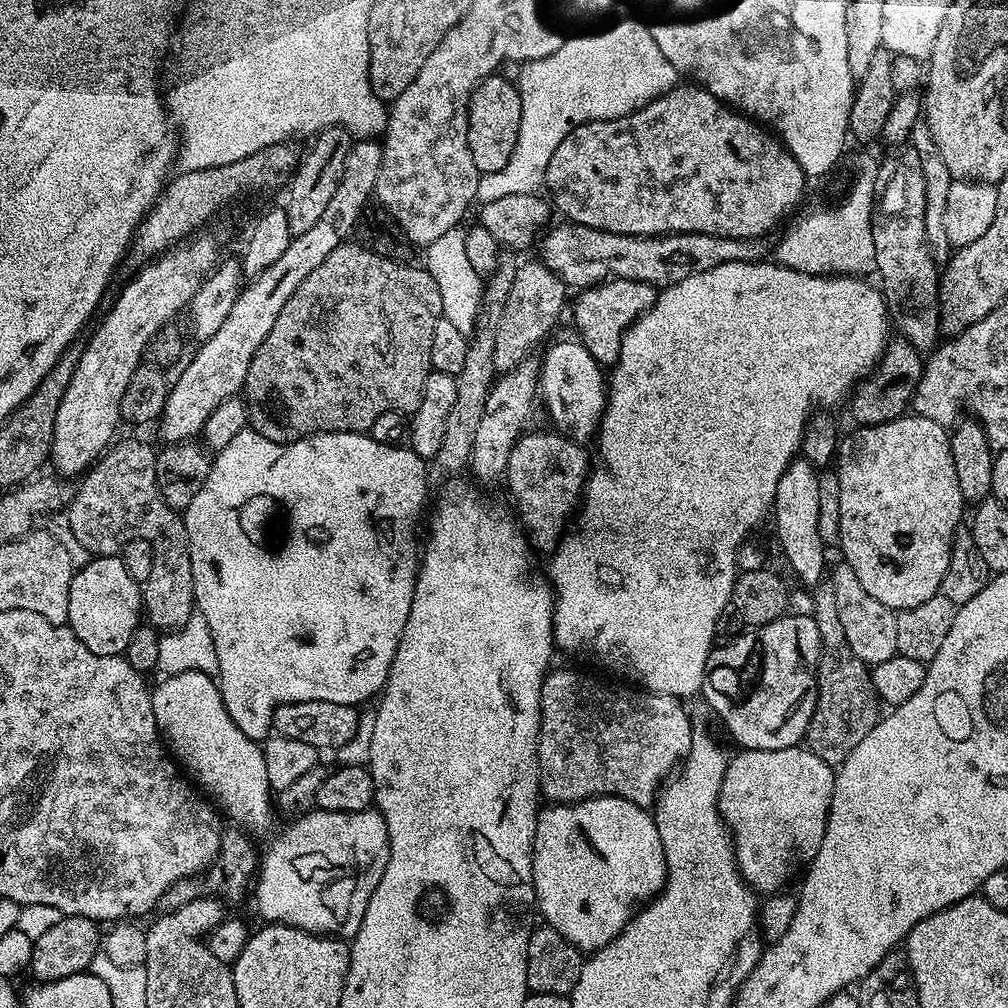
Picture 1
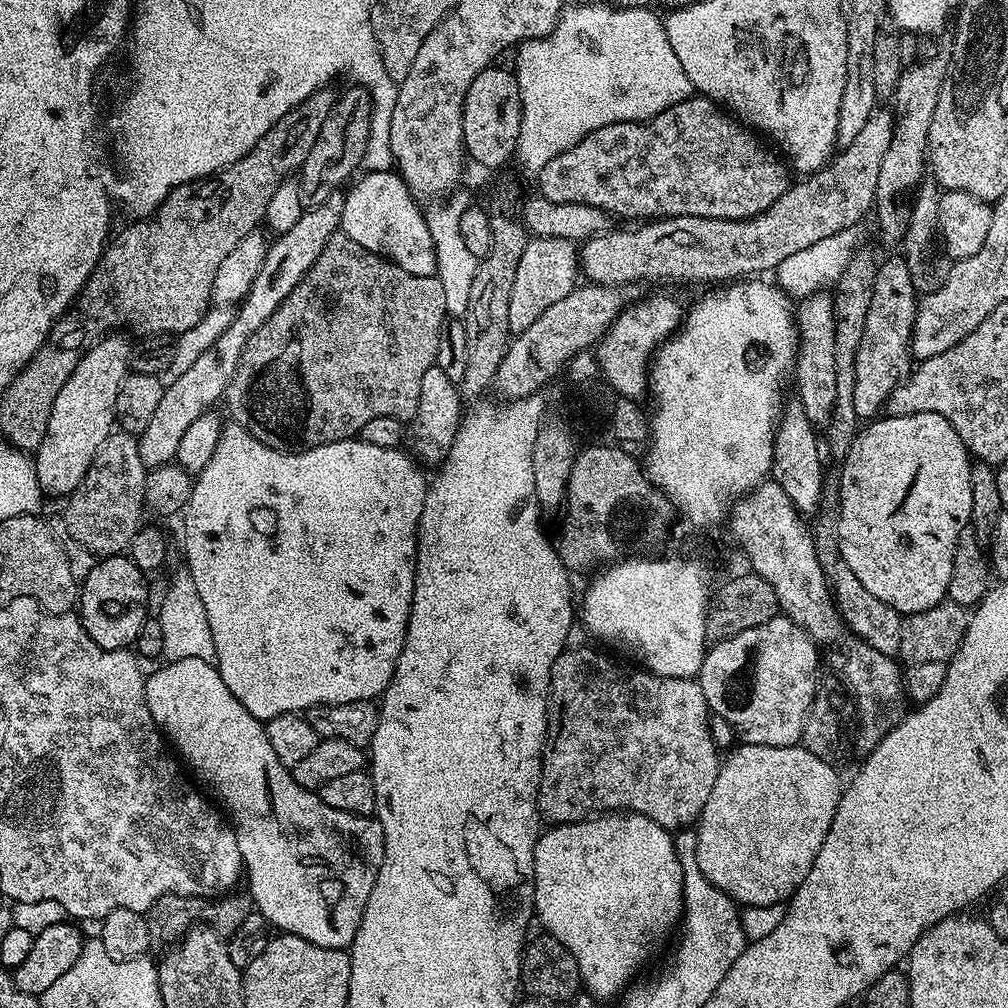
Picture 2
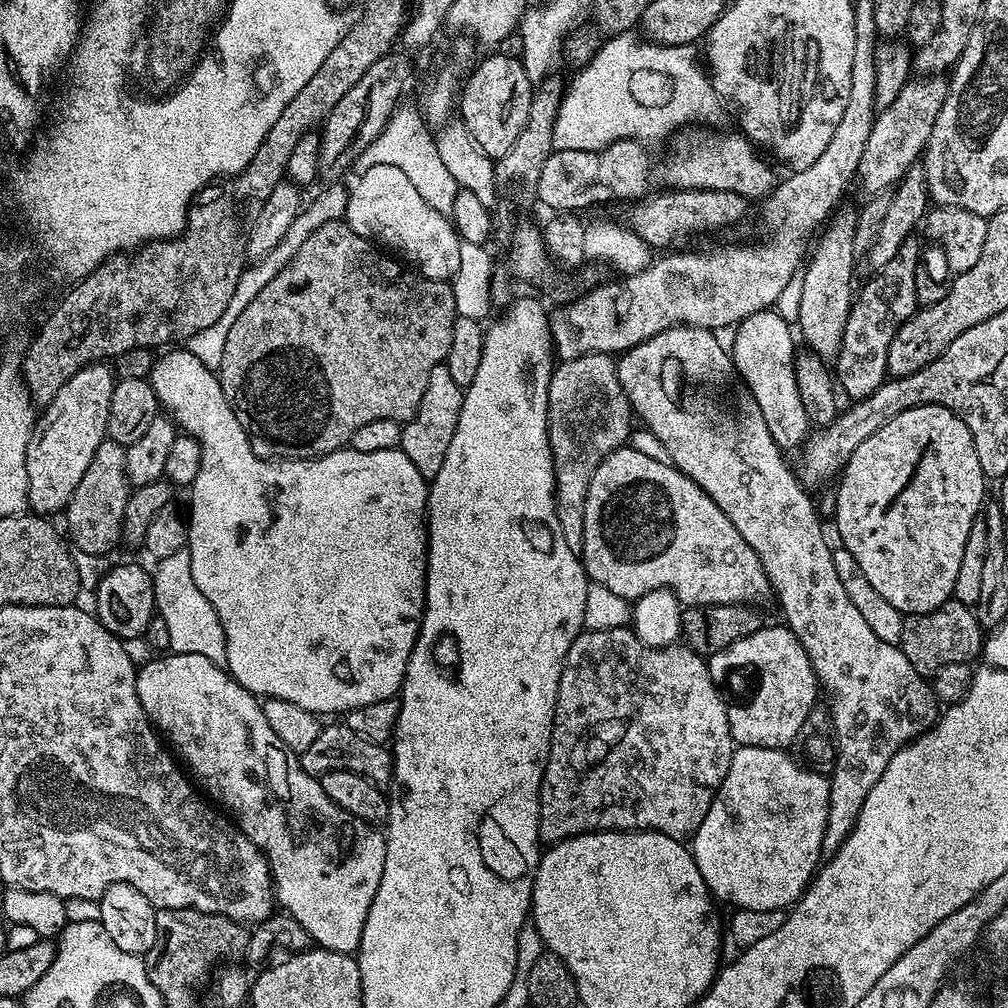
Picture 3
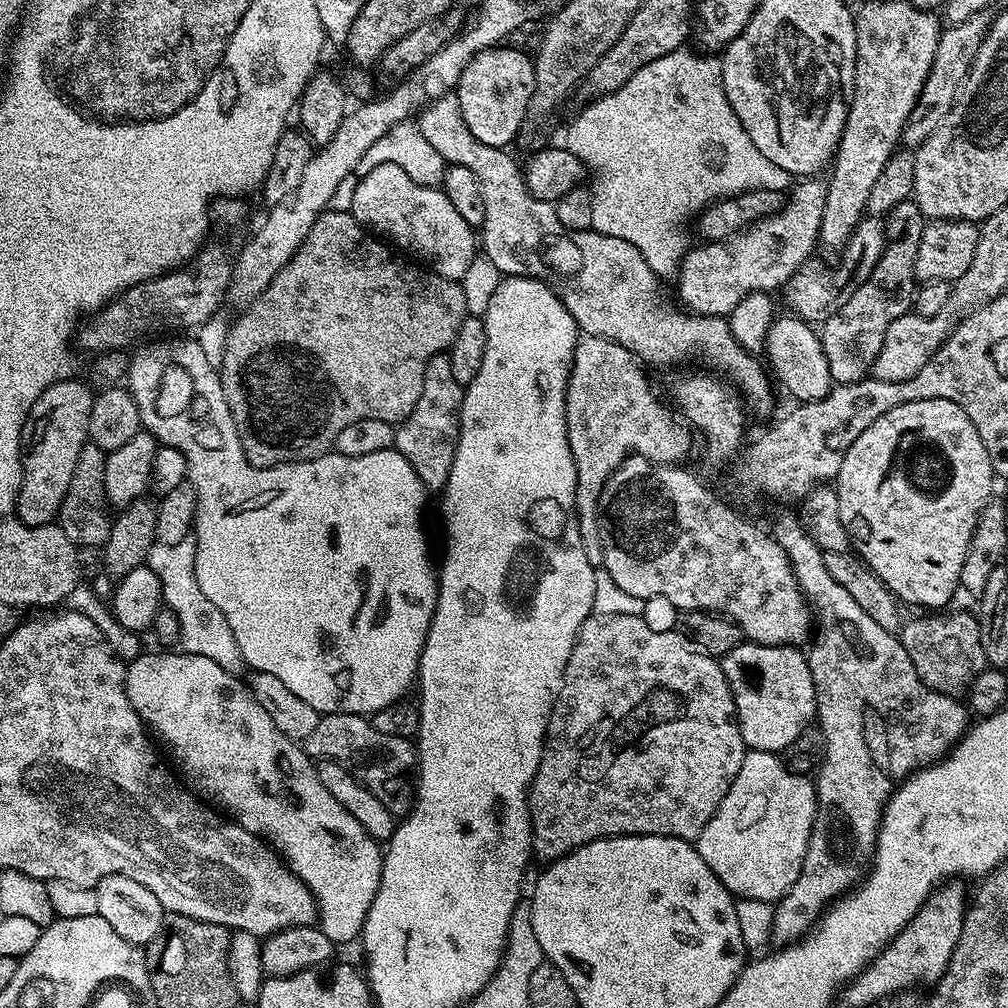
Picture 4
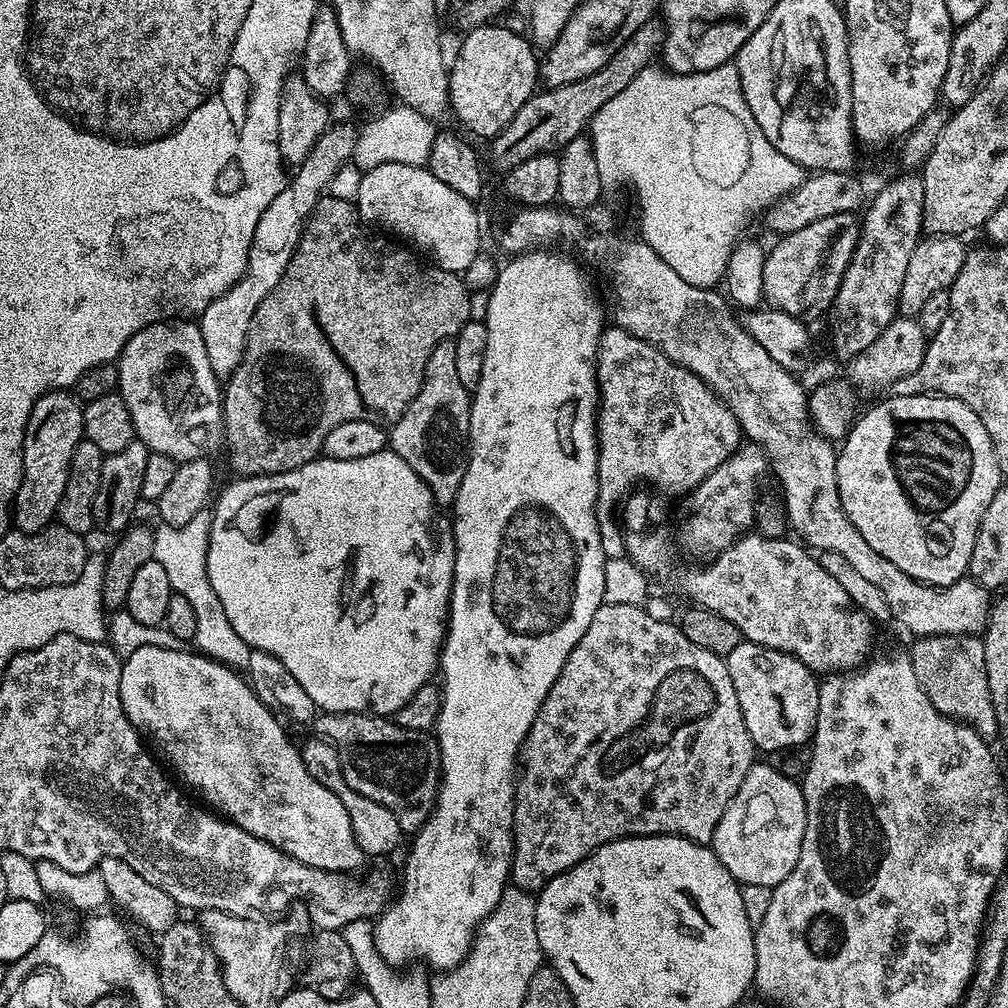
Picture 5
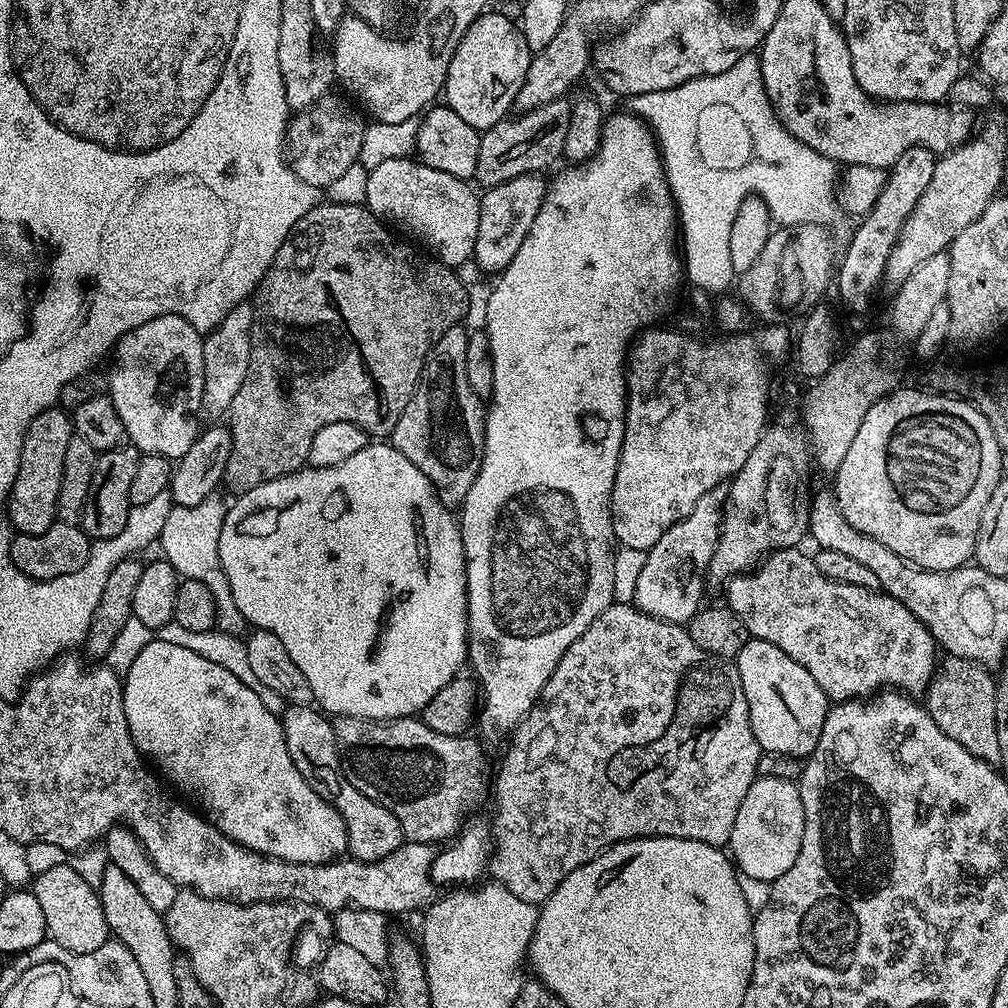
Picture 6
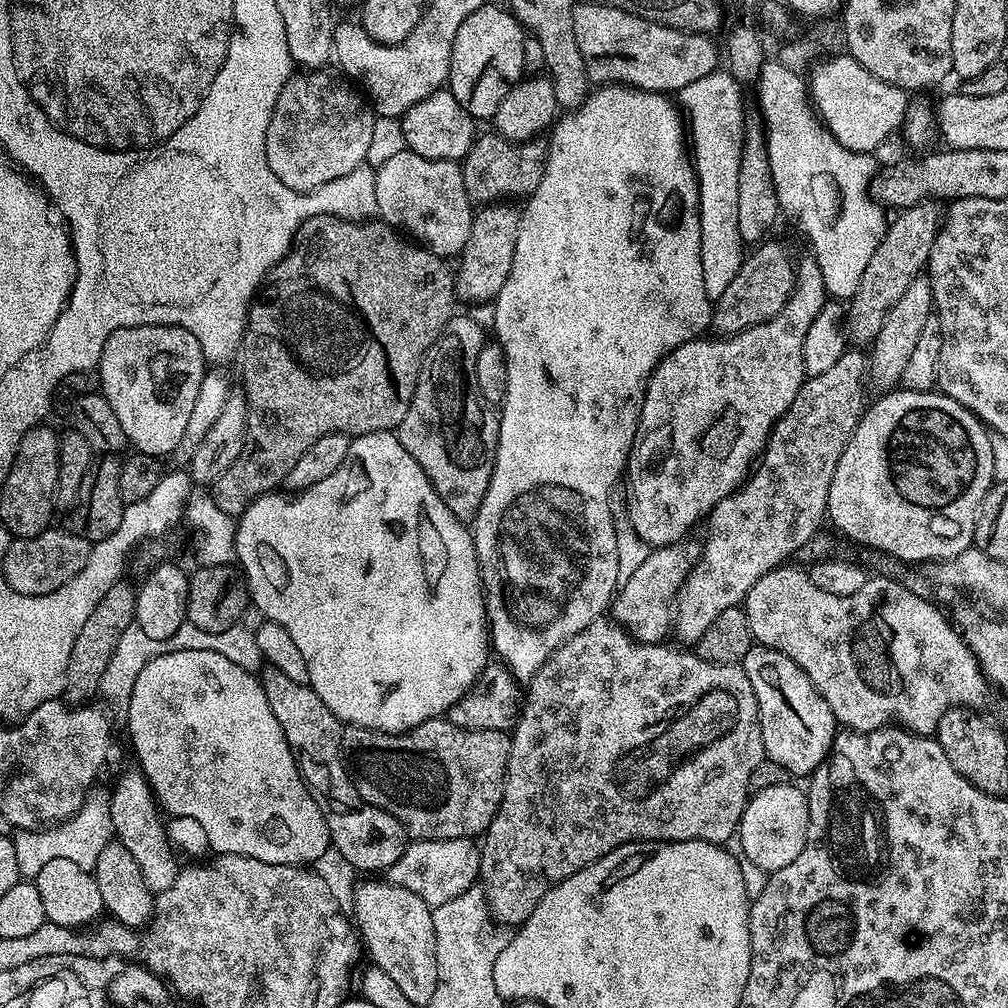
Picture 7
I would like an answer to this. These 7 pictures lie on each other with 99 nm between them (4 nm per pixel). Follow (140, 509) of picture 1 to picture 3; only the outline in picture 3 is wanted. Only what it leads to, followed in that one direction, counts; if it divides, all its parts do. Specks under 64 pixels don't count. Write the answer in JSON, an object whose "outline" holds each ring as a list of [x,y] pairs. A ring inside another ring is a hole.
{"outline":[[[104,439],[98,450],[94,450],[94,458],[90,458],[90,466],[86,466],[82,482],[78,482],[78,490],[74,490],[74,494],[68,500],[66,536],[74,548],[76,543],[77,553],[80,551],[88,556],[104,556],[115,544],[121,543],[122,518],[126,514],[126,502],[130,491],[124,449],[125,445]]]}

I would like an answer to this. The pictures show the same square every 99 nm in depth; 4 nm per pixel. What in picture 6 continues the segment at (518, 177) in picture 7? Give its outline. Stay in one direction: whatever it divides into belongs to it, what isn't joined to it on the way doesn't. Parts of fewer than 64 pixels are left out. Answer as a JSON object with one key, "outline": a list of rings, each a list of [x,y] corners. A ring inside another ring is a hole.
{"outline":[[[561,98],[554,102],[546,102],[544,106],[538,106],[529,112],[521,112],[511,118],[499,120],[494,126],[483,129],[478,146],[478,166],[474,177],[477,185],[484,184],[485,189],[498,186],[502,182],[510,182],[510,178],[518,178],[522,174],[543,173],[543,168],[548,168],[557,159],[564,155],[564,143],[566,142],[566,130],[570,130],[571,103]]]}

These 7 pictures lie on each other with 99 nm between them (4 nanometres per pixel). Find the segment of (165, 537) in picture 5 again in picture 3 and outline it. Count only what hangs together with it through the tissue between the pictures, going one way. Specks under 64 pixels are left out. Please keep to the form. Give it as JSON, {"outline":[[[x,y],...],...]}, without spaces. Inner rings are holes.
{"outline":[[[187,547],[180,548],[178,554],[169,554],[167,558],[155,561],[151,573],[152,589],[156,599],[155,615],[166,622],[170,634],[170,649],[182,654],[202,654],[202,658],[210,658],[210,662],[221,666],[227,665],[226,634],[222,630],[222,622],[218,622],[218,614],[210,602],[206,602],[206,594],[194,586],[194,574],[190,570],[190,554]]]}

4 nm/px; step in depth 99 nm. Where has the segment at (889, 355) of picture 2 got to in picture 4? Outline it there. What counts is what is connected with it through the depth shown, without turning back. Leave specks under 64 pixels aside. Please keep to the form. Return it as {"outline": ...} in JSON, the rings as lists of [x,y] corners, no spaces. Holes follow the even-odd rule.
{"outline":[[[909,198],[890,209],[883,223],[885,224],[882,225],[882,231],[886,239],[882,258],[878,258],[878,264],[874,266],[868,279],[855,288],[850,298],[843,301],[836,311],[822,321],[818,332],[833,385],[853,384],[869,379],[874,358],[882,350],[882,338],[886,330],[890,330],[890,322],[894,322],[894,318],[909,315],[914,304],[918,287],[918,242],[922,242],[926,218],[915,199]]]}

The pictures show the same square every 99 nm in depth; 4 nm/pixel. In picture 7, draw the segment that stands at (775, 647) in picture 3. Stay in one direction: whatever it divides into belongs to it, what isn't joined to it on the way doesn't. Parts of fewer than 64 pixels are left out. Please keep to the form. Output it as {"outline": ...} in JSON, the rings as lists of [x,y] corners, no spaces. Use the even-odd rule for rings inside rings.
{"outline":[[[753,646],[742,661],[742,667],[746,678],[750,678],[750,686],[754,690],[754,698],[758,702],[758,718],[762,730],[762,742],[764,743],[764,755],[773,760],[778,766],[787,770],[789,777],[811,777],[814,769],[823,762],[832,749],[832,739],[835,738],[838,725],[830,706],[826,706],[826,698],[818,694],[818,690],[806,678],[806,674],[786,654],[782,654],[773,648]]]}

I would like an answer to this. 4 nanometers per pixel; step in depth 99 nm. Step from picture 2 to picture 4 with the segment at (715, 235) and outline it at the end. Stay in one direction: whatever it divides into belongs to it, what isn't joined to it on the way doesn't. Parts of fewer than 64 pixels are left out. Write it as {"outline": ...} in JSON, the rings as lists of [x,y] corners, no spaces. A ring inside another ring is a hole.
{"outline":[[[987,11],[974,14],[970,18],[953,23],[952,28],[945,27],[940,34],[938,50],[934,50],[934,62],[930,66],[930,74],[922,86],[922,94],[910,114],[908,124],[904,128],[903,143],[908,146],[919,146],[924,143],[931,132],[946,118],[946,114],[956,105],[956,93],[960,91],[968,76],[970,66],[974,62],[974,54],[978,54],[978,46],[988,33],[990,16]]]}

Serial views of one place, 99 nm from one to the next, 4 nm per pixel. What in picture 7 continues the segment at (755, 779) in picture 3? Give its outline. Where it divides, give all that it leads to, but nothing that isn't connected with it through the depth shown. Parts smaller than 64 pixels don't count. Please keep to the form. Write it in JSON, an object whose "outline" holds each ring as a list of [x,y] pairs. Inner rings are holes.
{"outline":[[[789,782],[755,789],[749,795],[740,819],[738,837],[743,857],[769,874],[782,870],[782,866],[790,866],[790,862],[802,854],[802,846],[806,846],[808,797],[803,787],[795,788],[794,784]]]}

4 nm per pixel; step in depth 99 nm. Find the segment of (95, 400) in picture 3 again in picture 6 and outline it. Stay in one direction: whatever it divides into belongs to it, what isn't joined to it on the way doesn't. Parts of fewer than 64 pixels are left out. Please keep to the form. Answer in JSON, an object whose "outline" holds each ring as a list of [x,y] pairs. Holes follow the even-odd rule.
{"outline":[[[59,406],[42,410],[26,430],[18,474],[8,496],[8,517],[19,535],[42,534],[57,519],[56,503],[62,486],[62,462],[66,462],[66,446],[74,434],[71,415]]]}

